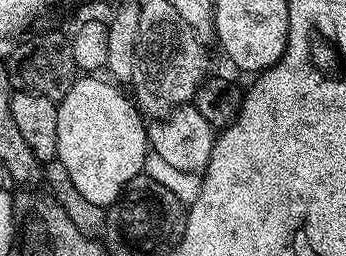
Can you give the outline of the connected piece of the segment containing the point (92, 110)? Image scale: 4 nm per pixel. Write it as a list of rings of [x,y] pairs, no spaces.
[[[81,75],[57,105],[57,161],[62,164],[80,194],[96,205],[109,207],[122,195],[128,181],[141,175],[149,149],[148,128],[131,97],[118,90],[115,83],[94,76]]]

